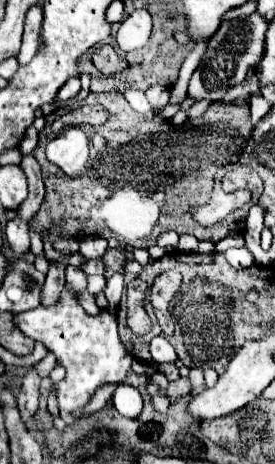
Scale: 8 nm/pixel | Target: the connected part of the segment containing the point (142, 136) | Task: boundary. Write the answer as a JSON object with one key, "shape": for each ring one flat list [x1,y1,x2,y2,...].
{"shape":[[106,93,106,95,110,95,108,103,104,103,106,109,110,111,110,117,102,127,96,127,96,131,106,137,108,149,106,151,96,151,94,147,90,149,92,167,84,177,72,179,46,159,44,149,48,141,54,137,54,133,48,127,40,131,40,141,38,141,38,147,34,149,34,157,38,159,42,167,46,197,40,211,32,217,30,225,36,231,42,231,42,227,44,229,52,227,54,231,60,231,72,237,78,237,78,235,98,235,104,239,114,237,122,245,142,247,142,249,156,245,158,235,164,231,176,231,178,235,192,233,198,239,208,239,212,243,218,243,230,233,242,233,246,217,226,217,222,223,214,227,200,227,190,217,190,209,196,205,204,205,210,199,214,175,220,167,238,163,238,157,242,155,242,149,246,147,252,133,248,105,212,101,202,117,192,119,180,127,172,127,160,113,140,115,122,99,122,95,118,93]]}

